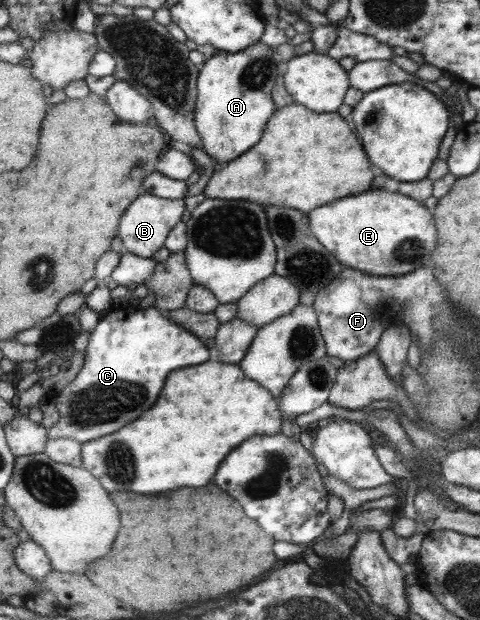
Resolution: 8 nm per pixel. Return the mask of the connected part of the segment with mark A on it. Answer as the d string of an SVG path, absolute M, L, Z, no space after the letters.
M259 42L242 52L230 53L219 50L205 61L202 71L199 72L199 99L194 117L195 127L202 137L200 149L215 159L218 166L238 159L239 155L247 153L253 145L261 140L270 118L278 109L274 102L273 89L277 85L280 71L278 55L273 48L275 47L269 47Z

